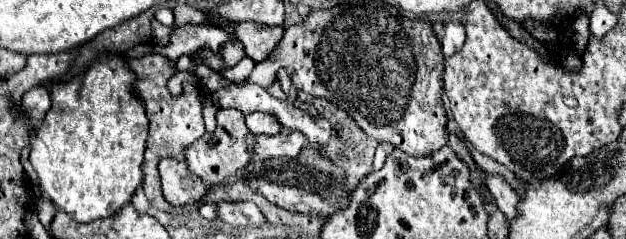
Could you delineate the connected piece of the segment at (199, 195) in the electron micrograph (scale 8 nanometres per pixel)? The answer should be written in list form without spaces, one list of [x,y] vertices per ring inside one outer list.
[[[163,159],[159,163],[159,173],[163,183],[163,197],[175,207],[199,203],[207,193],[203,181],[193,175],[185,163],[179,163],[175,159]]]

